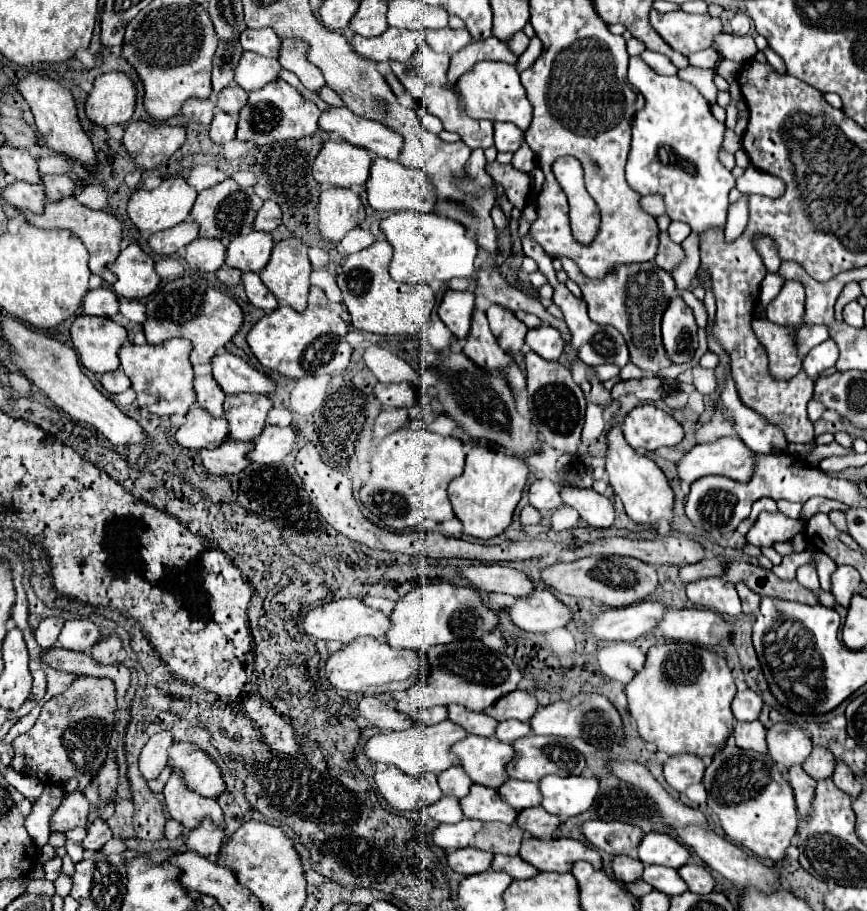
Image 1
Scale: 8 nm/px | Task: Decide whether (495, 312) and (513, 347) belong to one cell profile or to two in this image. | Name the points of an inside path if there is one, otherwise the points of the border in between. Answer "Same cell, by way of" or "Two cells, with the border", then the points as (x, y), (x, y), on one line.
Same cell, by way of (501, 325), (510, 332)

